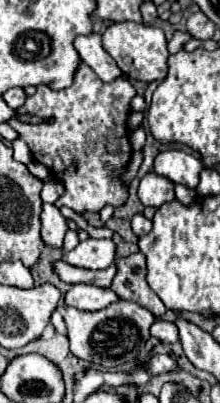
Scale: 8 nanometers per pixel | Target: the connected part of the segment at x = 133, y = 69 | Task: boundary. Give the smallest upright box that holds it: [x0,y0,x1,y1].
[103,22,169,82]

